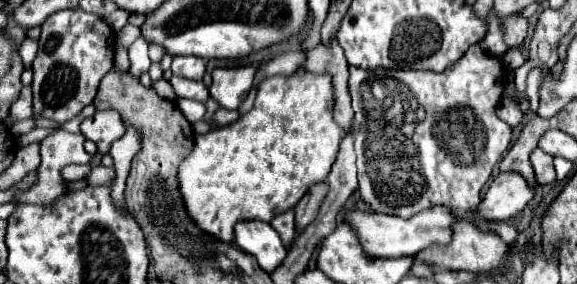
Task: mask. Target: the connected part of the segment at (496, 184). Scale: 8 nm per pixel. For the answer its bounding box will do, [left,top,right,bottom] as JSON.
[477,171,537,221]

